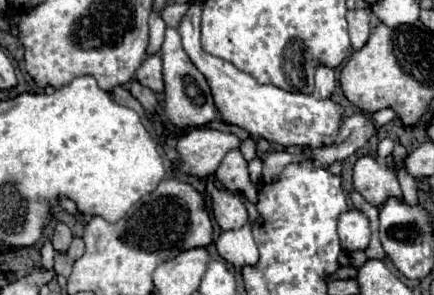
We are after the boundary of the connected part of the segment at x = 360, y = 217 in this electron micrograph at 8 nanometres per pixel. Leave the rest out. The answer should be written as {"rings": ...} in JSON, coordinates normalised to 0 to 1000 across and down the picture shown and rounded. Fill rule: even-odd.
{"rings":[[[802,712],[779,746],[779,800],[788,841],[806,861],[820,847],[843,847],[853,820],[848,739],[829,712]]]}

